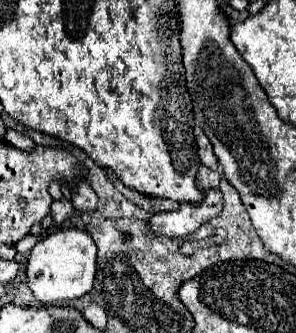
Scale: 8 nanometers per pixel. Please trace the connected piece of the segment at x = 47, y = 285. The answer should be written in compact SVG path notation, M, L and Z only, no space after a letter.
M59 229L57 233L45 237L39 241L27 259L27 285L33 291L35 299L47 305L53 305L57 301L67 299L79 299L93 289L95 279L95 259L97 259L97 247L81 229Z

